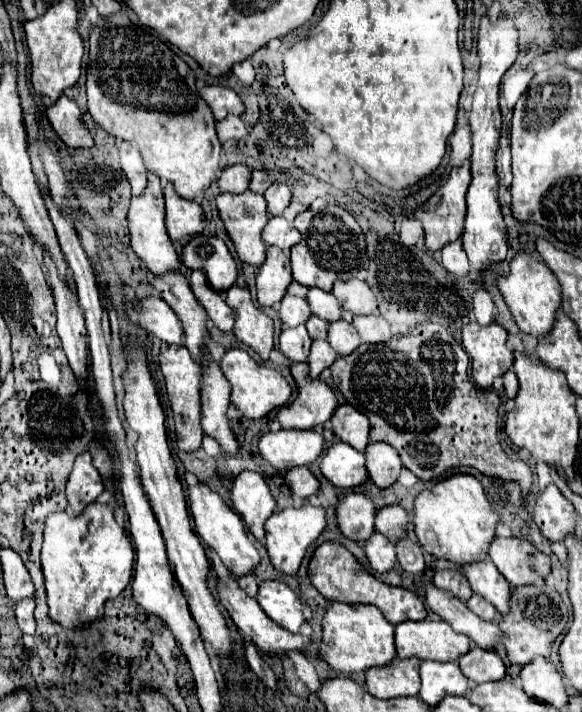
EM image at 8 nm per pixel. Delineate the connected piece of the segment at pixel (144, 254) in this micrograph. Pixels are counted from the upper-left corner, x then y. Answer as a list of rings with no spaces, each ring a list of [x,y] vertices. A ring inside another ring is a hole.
[[[148,174],[148,188],[142,192],[142,196],[132,198],[130,212],[128,212],[128,228],[130,228],[134,252],[154,276],[164,276],[168,272],[180,272],[178,254],[172,242],[168,240],[166,228],[164,228],[164,196],[162,196],[162,186],[160,186],[158,176]]]

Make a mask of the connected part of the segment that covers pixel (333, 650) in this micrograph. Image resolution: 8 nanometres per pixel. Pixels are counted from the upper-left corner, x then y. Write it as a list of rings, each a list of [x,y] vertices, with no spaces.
[[[332,602],[324,616],[322,628],[324,628],[324,640],[320,654],[338,674],[382,668],[396,658],[394,626],[382,616],[382,612],[376,606],[364,606],[364,604],[350,606],[342,602]]]

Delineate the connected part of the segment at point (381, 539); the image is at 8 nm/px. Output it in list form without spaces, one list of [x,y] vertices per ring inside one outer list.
[[[374,532],[368,540],[366,540],[366,556],[370,560],[370,566],[378,572],[378,574],[386,574],[390,572],[396,564],[396,546],[386,540],[386,536]]]

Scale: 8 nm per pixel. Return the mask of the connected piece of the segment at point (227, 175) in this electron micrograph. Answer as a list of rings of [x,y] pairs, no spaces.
[[[234,164],[234,166],[228,166],[226,170],[222,170],[218,186],[222,192],[240,194],[240,192],[248,190],[250,178],[252,178],[252,170],[246,164]]]

